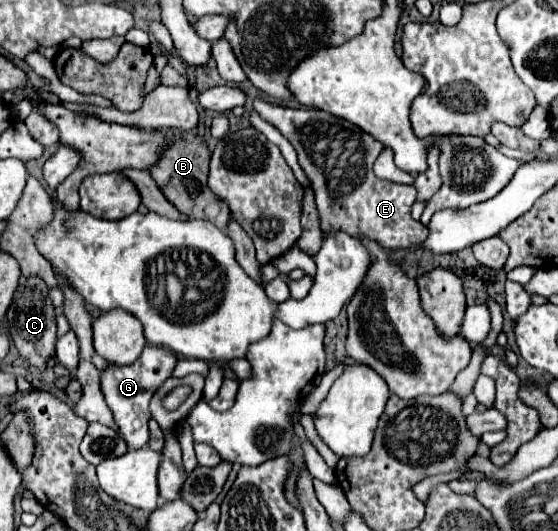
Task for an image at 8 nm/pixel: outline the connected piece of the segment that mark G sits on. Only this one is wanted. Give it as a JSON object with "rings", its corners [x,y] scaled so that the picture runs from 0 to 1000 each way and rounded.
{"rings":[[[260,653],[242,684],[224,687],[224,691],[195,687],[195,695],[181,706],[181,736],[188,744],[188,759],[199,770],[203,785],[206,785],[206,797],[213,800],[217,823],[238,846],[249,846],[249,842],[256,842],[267,831],[267,808],[263,808],[263,793],[271,789],[267,751],[278,740],[278,733],[299,710],[306,710],[314,680],[317,680],[317,669],[299,661],[299,657]]]}

